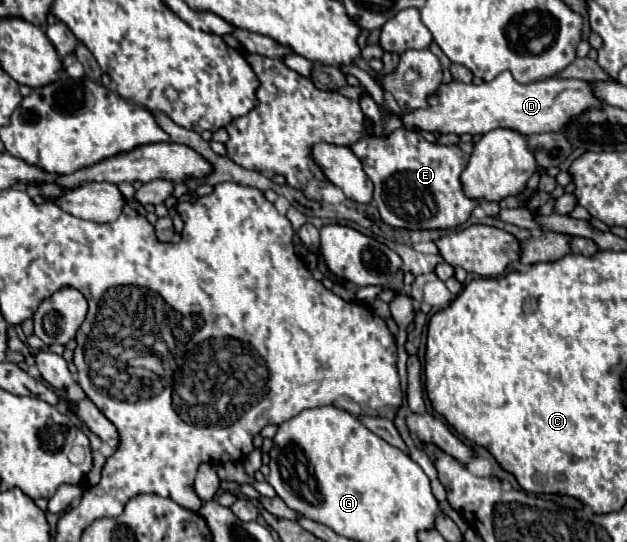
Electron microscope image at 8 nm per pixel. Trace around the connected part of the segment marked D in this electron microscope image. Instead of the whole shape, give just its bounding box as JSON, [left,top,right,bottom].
[380,71,602,135]

